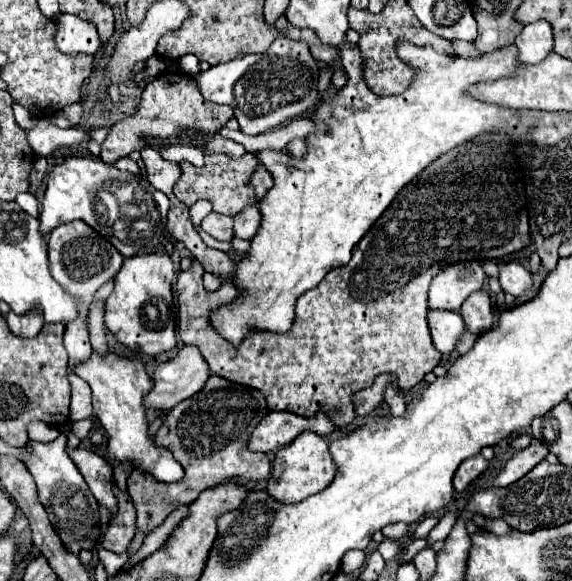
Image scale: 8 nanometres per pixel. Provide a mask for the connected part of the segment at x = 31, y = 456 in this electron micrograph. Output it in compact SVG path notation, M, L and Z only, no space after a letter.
M61 434L57 440L47 442L47 444L29 440L29 444L25 444L27 458L23 460L23 464L25 464L25 468L29 468L29 474L33 476L35 486L37 486L39 502L47 510L49 520L51 520L53 528L57 530L59 538L63 540L65 548L73 554L79 554L83 548L93 550L93 546L99 540L99 508L97 508L95 496L91 494L91 490L87 488L83 476L81 476L81 472L67 456L65 444L67 444L65 434Z

